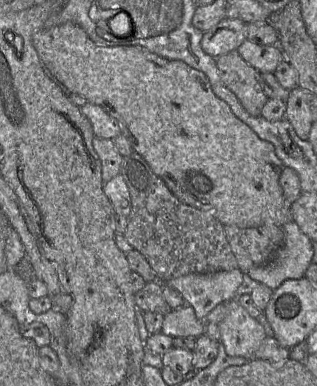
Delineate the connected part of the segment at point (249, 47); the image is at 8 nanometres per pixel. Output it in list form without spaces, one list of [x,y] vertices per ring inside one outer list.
[[[247,39],[237,51],[249,65],[261,73],[274,73],[278,64],[285,60],[278,45],[259,45]]]

